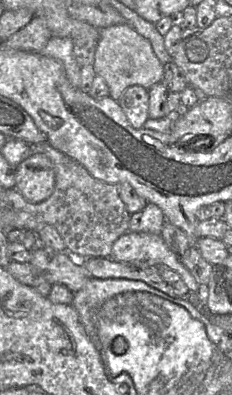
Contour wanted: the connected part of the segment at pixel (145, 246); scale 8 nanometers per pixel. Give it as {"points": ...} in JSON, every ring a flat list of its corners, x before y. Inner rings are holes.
{"points":[[127,232,115,241,109,258,117,262,142,261,151,266,165,265,179,274,190,292,199,291,200,284,181,263,179,257,165,244,160,234]]}

